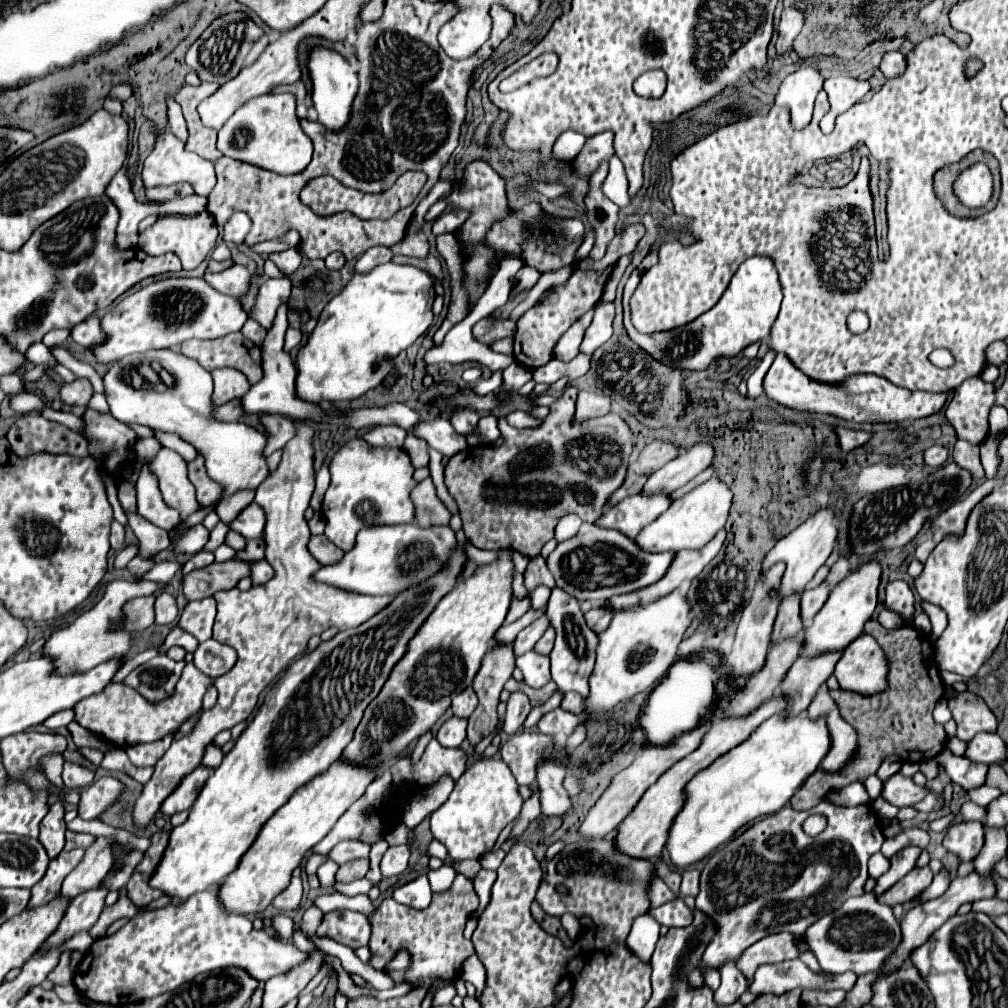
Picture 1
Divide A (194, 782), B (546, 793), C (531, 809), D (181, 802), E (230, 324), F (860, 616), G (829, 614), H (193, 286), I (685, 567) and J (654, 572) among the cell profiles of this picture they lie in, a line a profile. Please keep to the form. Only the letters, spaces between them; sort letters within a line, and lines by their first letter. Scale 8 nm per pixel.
A D
B
C
E H
F G
I
J

